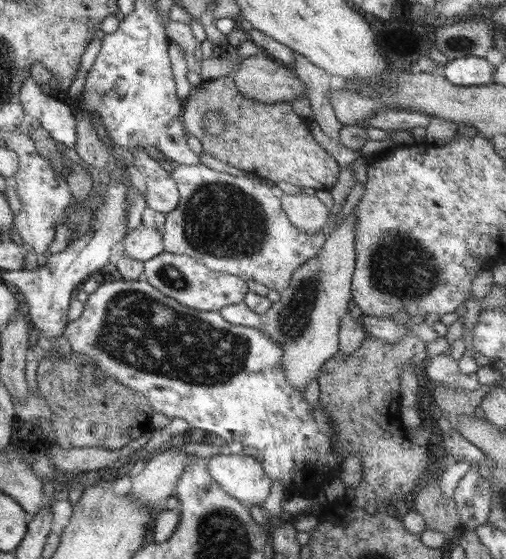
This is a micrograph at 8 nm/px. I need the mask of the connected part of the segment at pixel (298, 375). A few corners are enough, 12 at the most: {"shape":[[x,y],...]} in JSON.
{"shape":[[355,209],[299,266],[262,329],[302,391],[339,349]]}

